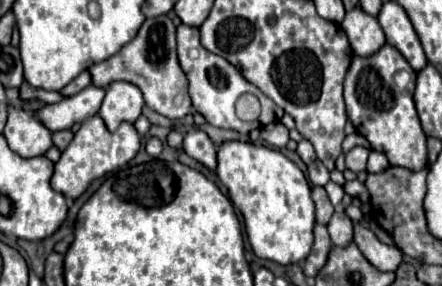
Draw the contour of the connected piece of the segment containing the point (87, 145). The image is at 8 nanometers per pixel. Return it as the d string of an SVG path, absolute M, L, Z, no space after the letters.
M92 115L86 121L82 121L80 129L74 133L74 139L62 151L62 157L54 165L52 187L56 191L60 191L62 195L76 199L88 189L88 185L94 179L98 179L98 177L106 175L106 173L118 169L120 165L128 163L138 153L140 145L142 145L140 135L138 135L138 131L134 129L132 123L122 123L114 133L110 133L106 129L104 121L100 119L100 115Z

